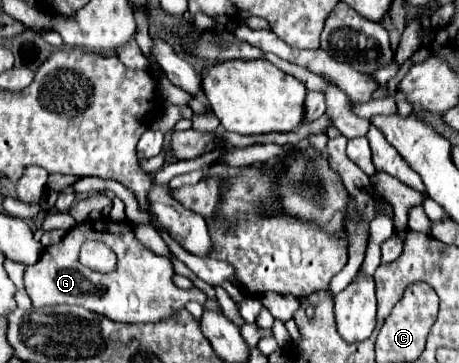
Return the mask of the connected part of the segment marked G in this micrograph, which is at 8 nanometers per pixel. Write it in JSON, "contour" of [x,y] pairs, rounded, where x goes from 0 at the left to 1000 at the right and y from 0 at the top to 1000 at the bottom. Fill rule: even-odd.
{"contour":[[[183,609],[161,620],[131,669],[109,675],[92,691],[87,719],[57,741],[57,807],[70,824],[74,846],[113,846],[113,840],[174,840],[192,857],[227,868],[244,884],[266,890],[340,890],[357,884],[370,868],[388,862],[414,829],[431,829],[444,843],[449,807],[436,796],[392,796],[379,785],[379,730],[336,702],[318,686],[292,647],[292,631],[279,609]],[[183,664],[222,664],[257,708],[257,736],[244,752],[200,747],[170,719],[170,697]]]}

